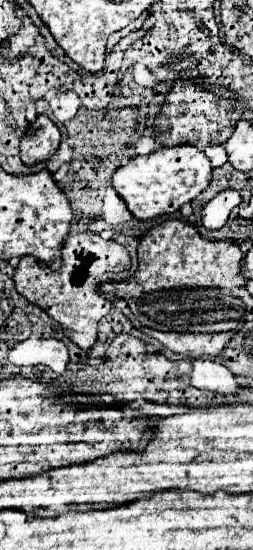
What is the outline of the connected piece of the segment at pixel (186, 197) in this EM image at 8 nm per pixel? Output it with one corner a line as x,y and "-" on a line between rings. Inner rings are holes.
178,145
178,147
172,147
172,149
164,147
164,149
158,149
158,151
150,153
150,155
130,159
128,165
116,169
116,173
112,175
112,187
120,195
120,199
126,203
128,211
136,219
146,221
146,219
154,219
154,217
170,215
170,213
178,211
184,203
190,203
196,195
200,195
208,187
210,179
212,179
212,167
210,167
208,157
202,151
198,151
196,147

